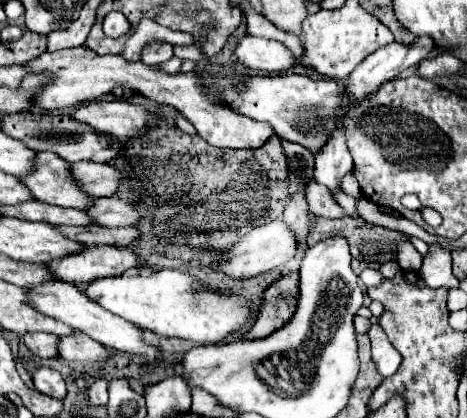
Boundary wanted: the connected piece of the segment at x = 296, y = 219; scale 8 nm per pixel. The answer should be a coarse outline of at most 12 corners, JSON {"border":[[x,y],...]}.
{"border":[[304,194],[290,196],[284,220],[306,248],[308,202]]}

